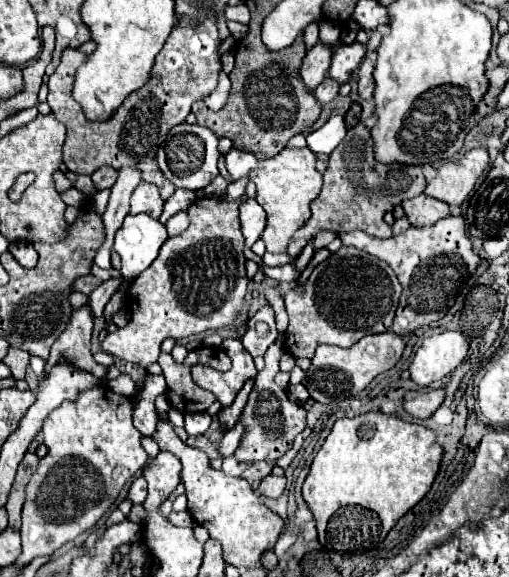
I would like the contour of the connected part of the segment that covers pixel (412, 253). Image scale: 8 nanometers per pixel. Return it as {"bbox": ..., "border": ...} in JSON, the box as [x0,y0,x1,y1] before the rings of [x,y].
{"bbox":[340,215,480,335],"border":[[[452,215],[440,219],[434,227],[410,227],[406,233],[388,239],[378,239],[364,231],[344,233],[340,235],[340,239],[344,245],[358,247],[360,251],[366,251],[390,263],[402,285],[400,303],[392,323],[392,331],[398,335],[408,335],[420,327],[442,319],[454,305],[462,283],[476,271],[480,263],[480,257],[474,253],[472,243],[466,235],[464,219]]]}

